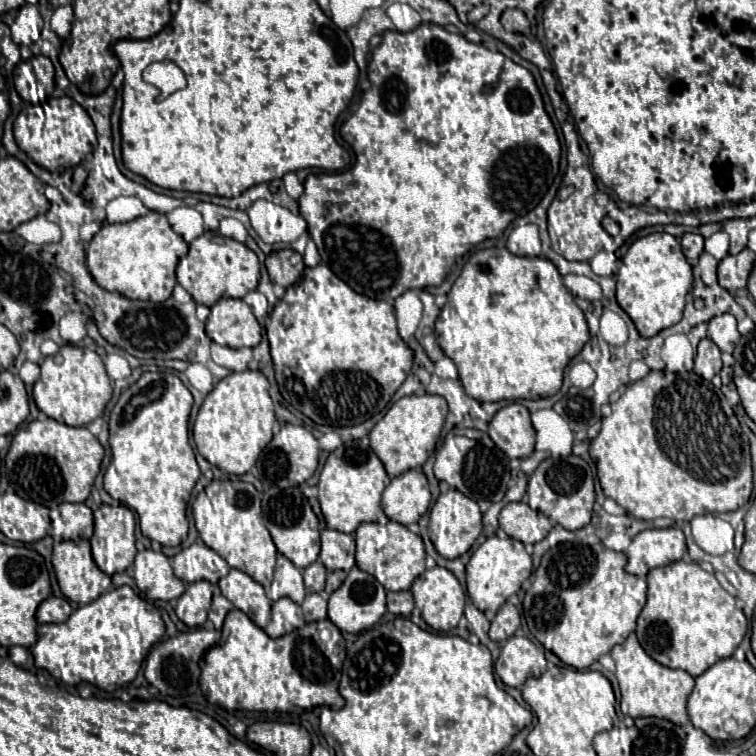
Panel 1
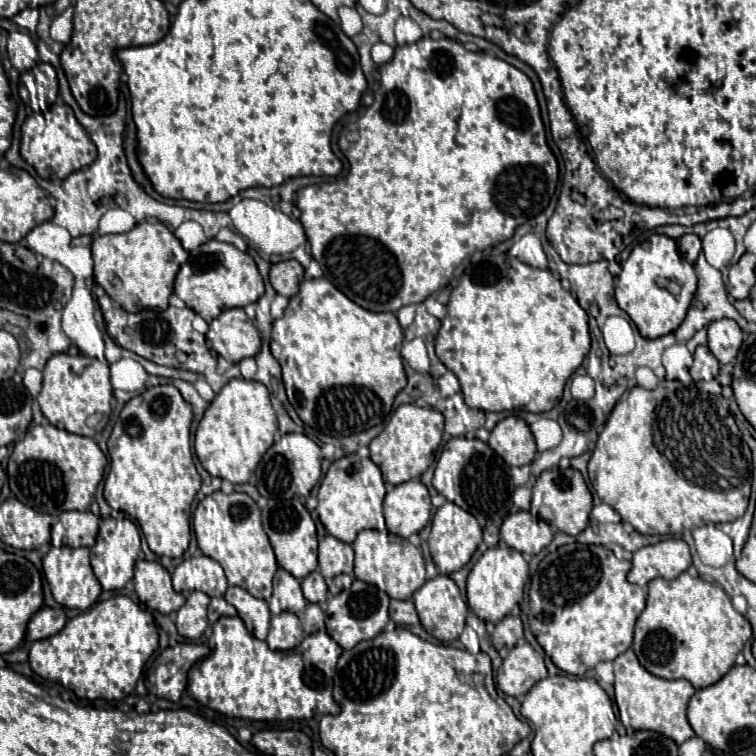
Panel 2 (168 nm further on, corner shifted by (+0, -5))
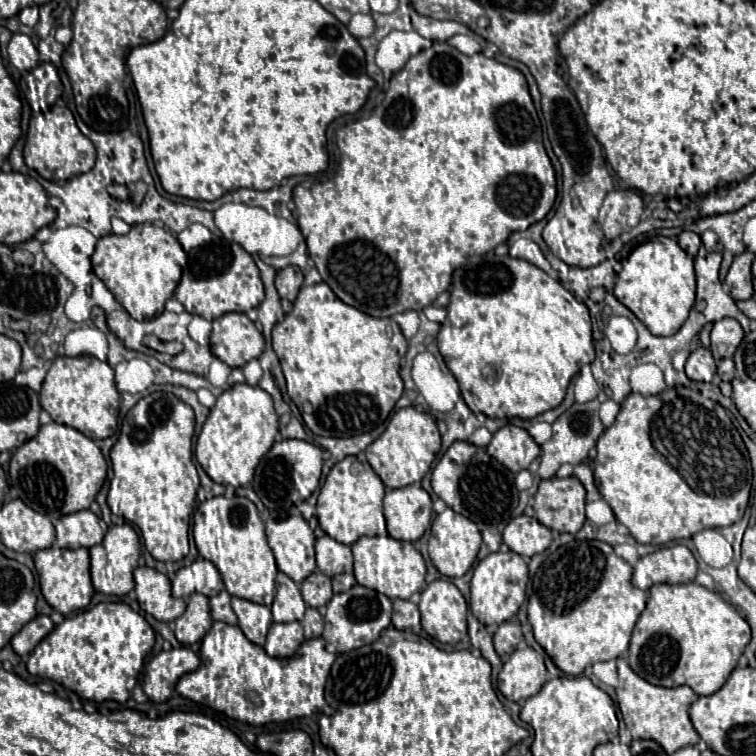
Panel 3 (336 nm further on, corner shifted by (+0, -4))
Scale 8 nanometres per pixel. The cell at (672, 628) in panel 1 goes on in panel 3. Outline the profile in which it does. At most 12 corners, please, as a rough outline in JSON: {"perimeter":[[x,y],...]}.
{"perimeter":[[696,582],[654,584],[628,664],[710,696],[748,622]]}

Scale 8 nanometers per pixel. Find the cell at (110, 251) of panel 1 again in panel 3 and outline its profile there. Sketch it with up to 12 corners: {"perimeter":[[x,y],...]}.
{"perimeter":[[148,222],[100,238],[94,274],[134,320],[164,312],[187,254]]}

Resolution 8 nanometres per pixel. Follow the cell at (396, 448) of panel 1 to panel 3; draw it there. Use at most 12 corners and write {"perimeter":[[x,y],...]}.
{"perimeter":[[398,410],[368,448],[388,488],[416,484],[440,452],[436,420]]}

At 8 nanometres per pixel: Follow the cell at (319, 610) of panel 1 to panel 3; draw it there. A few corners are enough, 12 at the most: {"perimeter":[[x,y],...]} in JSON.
{"perimeter":[[306,608],[302,620],[306,640],[322,634],[322,620],[316,608]]}

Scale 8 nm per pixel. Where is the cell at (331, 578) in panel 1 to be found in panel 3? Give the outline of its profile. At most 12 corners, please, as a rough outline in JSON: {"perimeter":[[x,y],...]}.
{"perimeter":[[340,574],[331,579],[332,590],[347,592],[356,584],[354,575]]}

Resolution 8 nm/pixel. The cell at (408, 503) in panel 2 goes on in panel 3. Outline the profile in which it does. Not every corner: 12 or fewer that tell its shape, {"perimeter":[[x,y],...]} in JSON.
{"perimeter":[[420,484],[386,490],[394,540],[416,542],[432,522]]}

